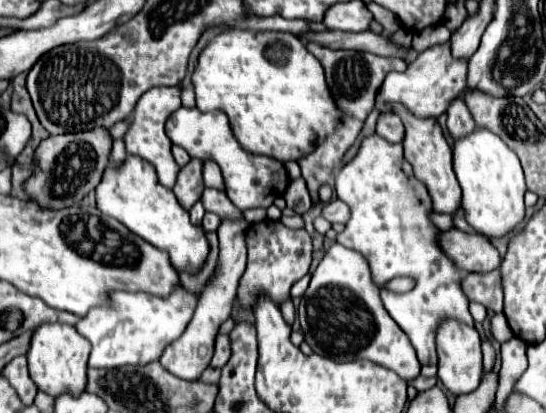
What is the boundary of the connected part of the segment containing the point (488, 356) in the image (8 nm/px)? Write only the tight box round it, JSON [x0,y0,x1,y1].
[481,338,495,374]

